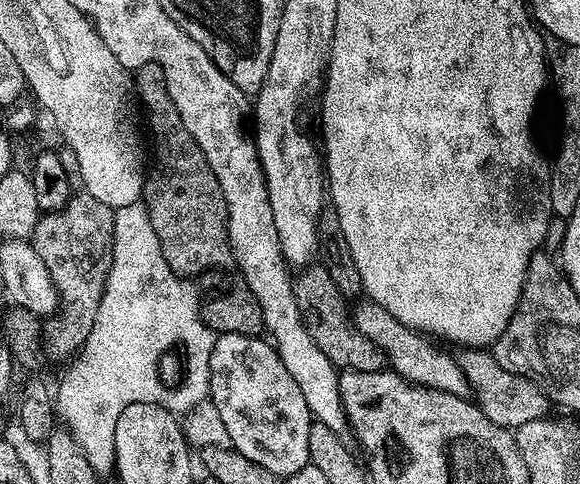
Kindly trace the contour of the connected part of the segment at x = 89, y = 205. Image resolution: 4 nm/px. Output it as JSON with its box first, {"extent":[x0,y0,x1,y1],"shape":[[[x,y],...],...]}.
{"extent":[29,192,115,355],"shape":[[[75,192],[63,208],[44,213],[35,225],[29,241],[45,264],[59,294],[58,314],[45,326],[46,349],[48,346],[55,354],[74,355],[82,350],[93,328],[111,267],[114,223],[115,211],[110,206],[101,204],[101,200],[91,194]]]}

